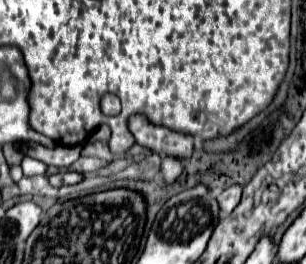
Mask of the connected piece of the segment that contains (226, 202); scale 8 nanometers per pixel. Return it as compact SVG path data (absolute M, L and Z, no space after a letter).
M232 185L232 187L228 187L228 189L218 197L222 215L232 213L234 207L240 203L240 197L242 197L242 187L240 187L240 185Z

